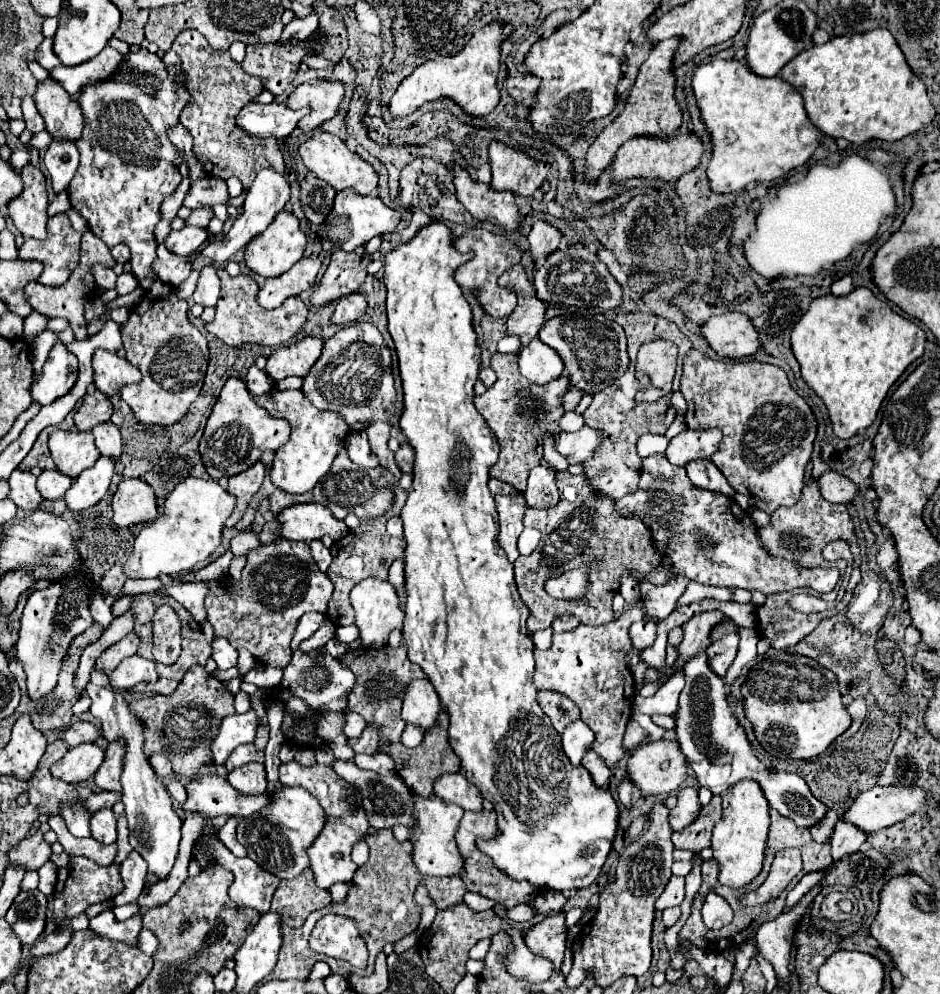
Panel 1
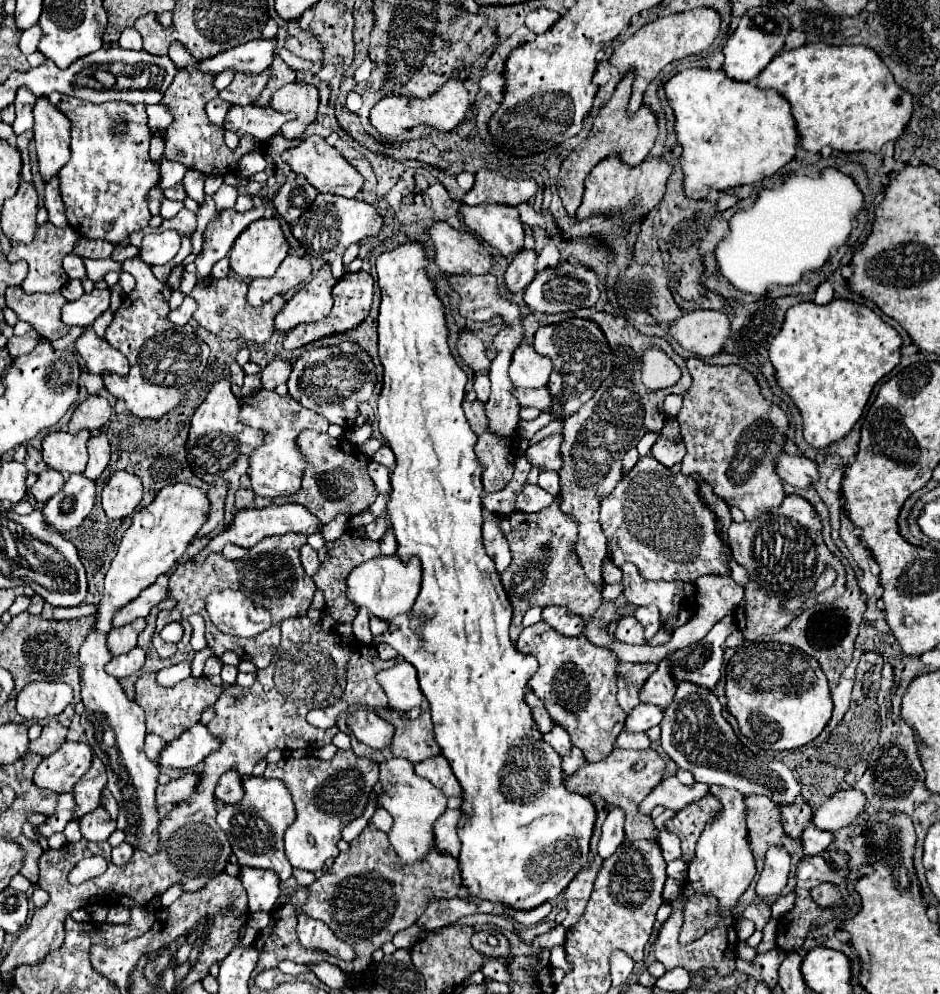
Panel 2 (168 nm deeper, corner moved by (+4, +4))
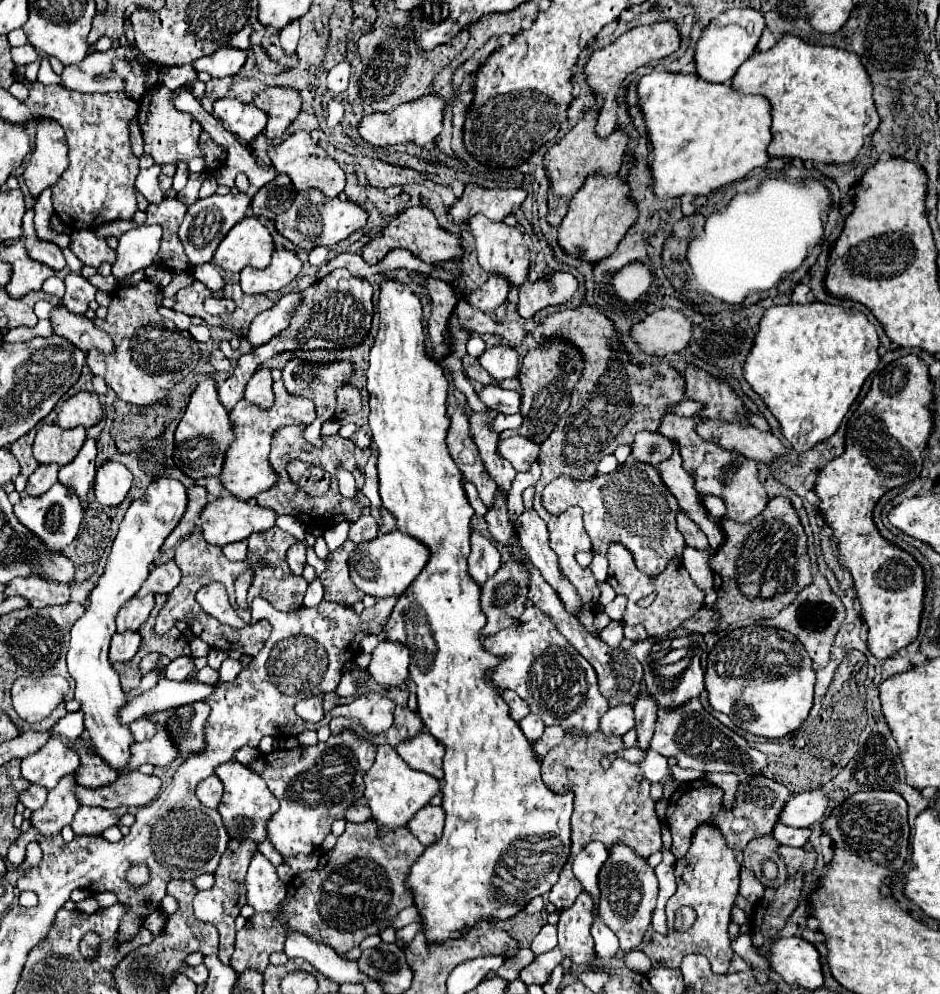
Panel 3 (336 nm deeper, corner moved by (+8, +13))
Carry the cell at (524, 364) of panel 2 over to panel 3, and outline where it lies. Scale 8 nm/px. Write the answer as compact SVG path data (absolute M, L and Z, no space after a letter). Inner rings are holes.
M499 345L499 347L487 347L479 357L479 365L491 375L495 381L511 379L519 371L519 355L513 347Z

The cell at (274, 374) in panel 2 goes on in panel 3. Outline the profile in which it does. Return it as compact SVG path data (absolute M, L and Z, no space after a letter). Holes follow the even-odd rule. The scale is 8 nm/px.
M257 369L251 381L245 387L245 401L261 407L261 409L271 409L273 405L273 391L271 391L273 379L269 369Z

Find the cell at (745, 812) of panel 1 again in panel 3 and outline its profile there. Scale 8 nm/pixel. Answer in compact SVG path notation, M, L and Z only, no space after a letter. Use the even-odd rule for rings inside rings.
M701 825L693 839L691 847L685 857L677 859L675 863L675 879L677 879L677 891L667 901L667 935L653 935L649 945L643 945L643 953L651 959L653 967L671 967L677 969L681 965L681 959L687 953L701 953L711 961L711 969L715 973L727 973L729 961L733 957L733 951L729 947L729 935L727 927L731 921L731 909L733 901L737 897L739 889L739 863L733 855L733 849L725 845L725 839L721 831L713 825ZM689 905L695 911L695 923L689 931L677 931L673 921L679 907Z

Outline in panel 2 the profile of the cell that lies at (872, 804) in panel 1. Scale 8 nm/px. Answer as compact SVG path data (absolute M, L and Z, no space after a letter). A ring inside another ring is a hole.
M841 790L833 794L825 804L821 804L813 814L813 824L821 830L841 830L857 822L865 812L867 798L859 790Z

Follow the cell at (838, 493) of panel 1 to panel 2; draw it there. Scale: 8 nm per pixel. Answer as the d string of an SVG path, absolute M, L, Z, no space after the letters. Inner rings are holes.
M783 454L777 460L777 470L779 476L795 488L813 488L813 484L819 480L817 464L805 456Z

